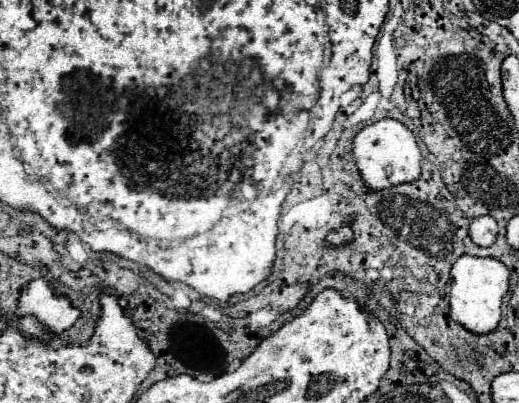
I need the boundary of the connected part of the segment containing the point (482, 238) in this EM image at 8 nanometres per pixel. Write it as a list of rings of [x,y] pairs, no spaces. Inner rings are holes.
[[[489,215],[475,217],[469,225],[469,237],[473,239],[473,243],[477,243],[481,247],[493,245],[493,241],[497,237],[497,221]]]

